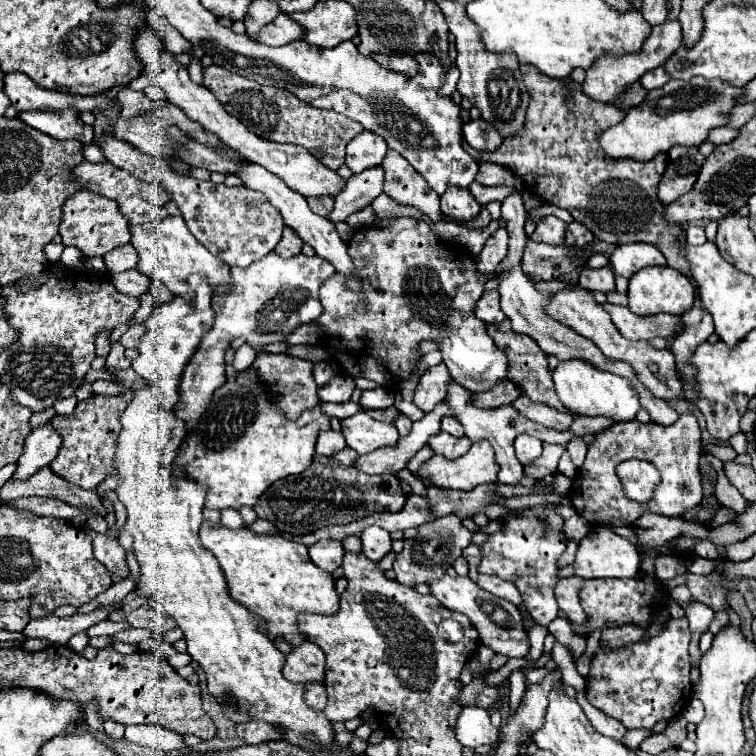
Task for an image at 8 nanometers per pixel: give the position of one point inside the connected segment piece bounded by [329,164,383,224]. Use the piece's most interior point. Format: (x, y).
(361, 189)

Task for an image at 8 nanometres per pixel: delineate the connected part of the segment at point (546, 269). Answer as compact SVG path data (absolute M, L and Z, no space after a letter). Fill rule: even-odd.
M527 238L521 268L539 282L559 278L561 274L569 274L573 268L579 268L585 262L587 258L583 256L569 256L567 246L549 246Z

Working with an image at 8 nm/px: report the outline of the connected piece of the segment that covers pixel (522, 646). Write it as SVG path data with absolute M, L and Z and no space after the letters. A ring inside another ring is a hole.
M443 574L443 578L435 582L427 582L431 594L449 610L465 614L473 626L479 632L479 638L485 646L489 646L493 652L505 654L509 658L523 658L529 652L529 640L527 630L523 626L523 618L519 608L511 606L511 602L503 602L503 598L495 598L495 594L487 594L487 590L479 588L469 576L449 576Z

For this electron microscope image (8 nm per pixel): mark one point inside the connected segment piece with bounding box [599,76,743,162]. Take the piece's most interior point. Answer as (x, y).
(684, 111)

